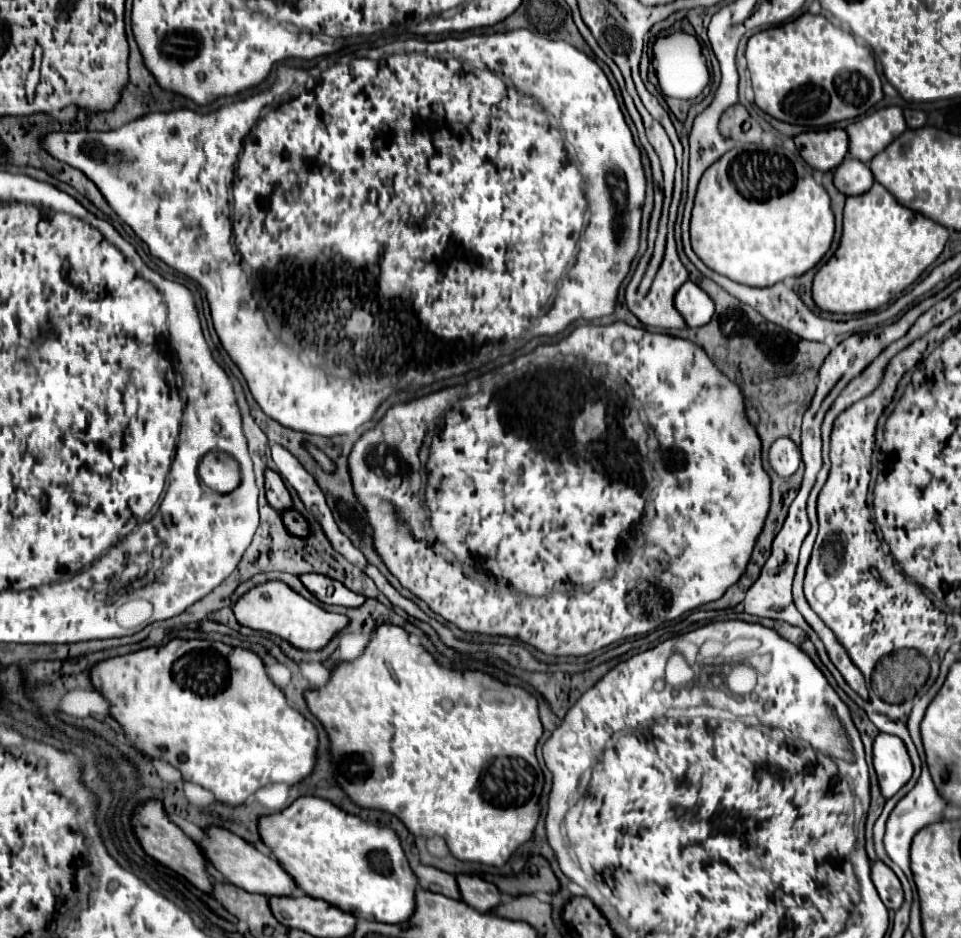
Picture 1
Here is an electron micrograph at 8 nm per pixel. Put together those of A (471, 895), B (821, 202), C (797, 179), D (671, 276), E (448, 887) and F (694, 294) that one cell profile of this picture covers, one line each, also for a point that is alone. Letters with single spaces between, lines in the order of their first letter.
A
B C
D
E
F

